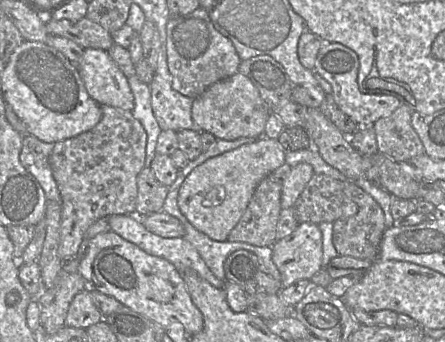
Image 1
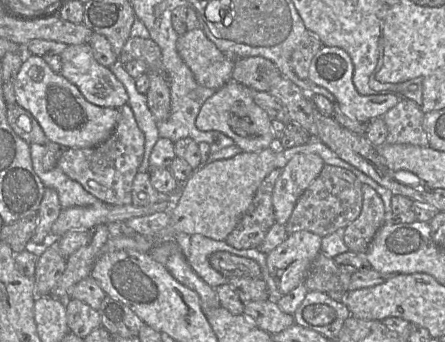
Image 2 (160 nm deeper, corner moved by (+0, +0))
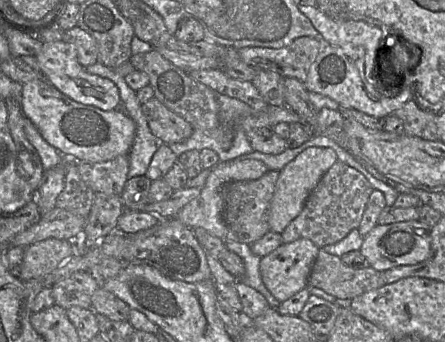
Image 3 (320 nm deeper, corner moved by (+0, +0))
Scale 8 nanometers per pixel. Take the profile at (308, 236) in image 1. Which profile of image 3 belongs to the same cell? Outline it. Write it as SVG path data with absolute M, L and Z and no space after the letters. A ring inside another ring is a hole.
M300 238L281 244L261 258L262 281L280 303L309 286L309 276L319 250L311 240Z

